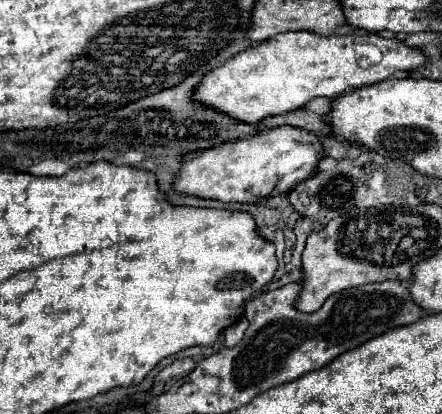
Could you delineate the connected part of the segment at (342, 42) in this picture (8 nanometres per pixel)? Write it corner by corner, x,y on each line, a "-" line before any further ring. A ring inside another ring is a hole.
286,32
250,46
250,50
236,54
236,58
230,58
224,66
216,66
216,70
208,70
192,90
192,100
212,110
220,110
220,114
228,114
238,122
258,124
266,116
302,108
318,96
336,98
356,88
382,82
398,70
414,70
424,62
424,54
418,48
408,48
396,38
388,40
378,34
318,36
312,32
-
360,42
378,46
382,50
382,62
362,70
354,56
354,48

